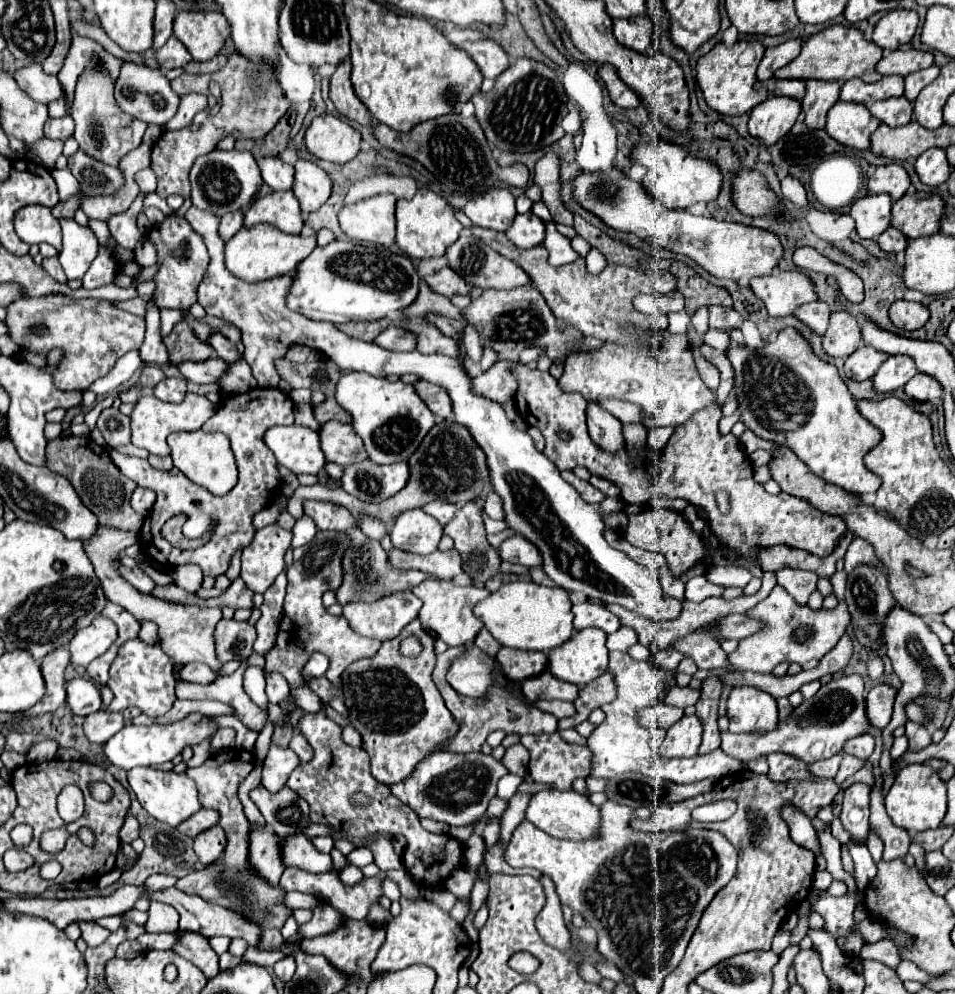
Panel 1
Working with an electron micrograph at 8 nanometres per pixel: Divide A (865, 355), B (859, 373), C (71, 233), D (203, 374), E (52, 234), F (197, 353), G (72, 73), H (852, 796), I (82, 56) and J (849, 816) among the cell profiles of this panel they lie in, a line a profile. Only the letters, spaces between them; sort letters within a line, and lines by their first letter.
A B
C
D
E
F
G I
H J

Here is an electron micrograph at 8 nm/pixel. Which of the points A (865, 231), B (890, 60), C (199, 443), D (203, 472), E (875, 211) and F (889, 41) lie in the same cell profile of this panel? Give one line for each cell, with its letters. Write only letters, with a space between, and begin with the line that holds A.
A E
B
C D
F

